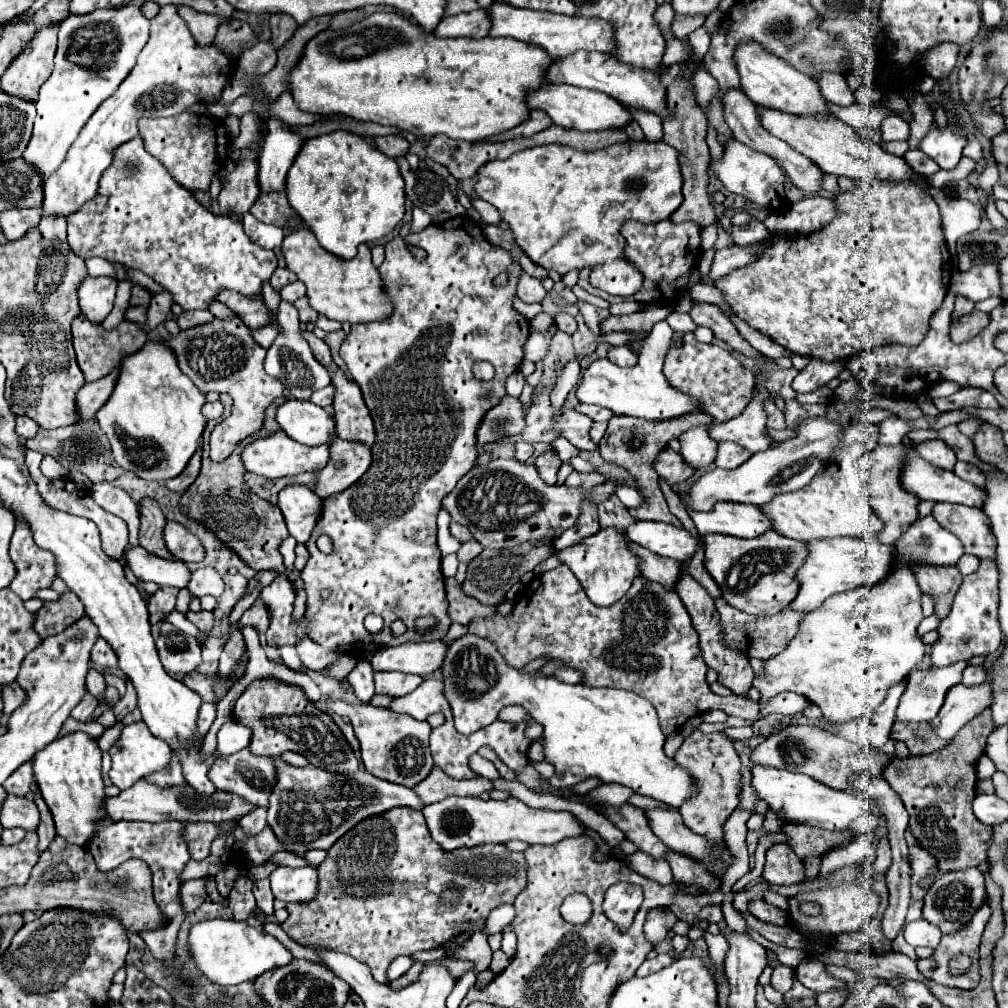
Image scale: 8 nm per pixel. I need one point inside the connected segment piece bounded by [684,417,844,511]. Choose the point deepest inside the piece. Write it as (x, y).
(790, 465)

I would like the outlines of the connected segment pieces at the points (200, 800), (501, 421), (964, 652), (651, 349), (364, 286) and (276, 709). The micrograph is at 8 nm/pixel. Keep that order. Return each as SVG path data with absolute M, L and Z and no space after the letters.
M140 779L138 783L134 783L130 789L122 791L118 797L108 797L106 799L108 819L114 819L114 821L128 819L128 821L162 823L162 821L178 819L178 821L186 821L186 823L188 821L226 823L226 819L238 819L240 821L252 809L256 809L252 803L248 803L246 799L242 799L242 797L238 797L234 793L214 791L214 795L198 795L194 791L194 787L190 787L188 783L178 785L178 787L158 787L158 785L148 783L144 779Z
M506 395L502 403L486 413L478 427L478 447L504 437L516 437L524 429L524 407L520 399Z
M982 559L974 575L966 575L954 597L948 617L938 627L938 641L932 645L932 667L946 667L962 659L994 653L1002 643L998 627L998 569L994 561Z
M658 321L652 329L652 335L646 339L640 351L640 359L636 367L618 367L610 363L608 359L598 359L586 369L586 375L582 379L582 385L578 387L576 395L582 403L592 403L600 407L612 409L616 415L630 415L640 417L646 421L662 421L662 419L674 419L682 417L694 411L700 411L700 401L696 401L692 395L686 395L678 389L674 389L666 377L662 375L662 363L664 355L672 341L672 329L666 321Z
M296 229L284 237L282 253L286 259L286 265L290 271L298 275L298 279L308 287L308 299L312 309L316 309L320 315L326 315L328 319L340 321L340 323L370 323L370 321L386 321L392 315L392 301L386 295L384 281L378 273L378 269L372 263L370 247L360 245L358 255L354 259L340 259L332 253L328 253L312 231L308 229Z
M256 679L240 695L234 707L234 719L252 729L250 751L254 755L278 757L284 751L296 751L308 757L310 765L324 767L334 773L350 773L358 769L358 761L348 741L330 719L330 715L318 711L306 695L286 683L276 679Z

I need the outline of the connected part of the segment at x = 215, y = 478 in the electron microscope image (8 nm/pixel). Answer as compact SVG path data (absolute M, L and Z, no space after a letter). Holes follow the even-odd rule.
M221 393L219 400L224 405L224 413L217 420L208 421L206 424L202 434L202 471L200 471L198 479L188 487L188 491L180 497L180 507L182 507L182 511L190 519L198 521L208 531L212 531L222 541L222 545L232 549L254 571L276 571L276 575L284 575L286 567L284 567L282 555L278 551L278 545L282 543L282 539L288 537L284 515L282 515L282 511L276 505L260 499L258 495L254 495L246 487L246 481L244 481L246 467L244 467L244 463L240 459L240 453L242 453L244 445L258 438L270 437L272 433L280 431L278 421L276 421L276 410L285 402L286 398L281 396L268 407L268 411L266 411L266 425L264 425L262 431L257 431L244 439L244 441L241 441L238 447L236 447L236 451L226 461L214 463L209 456L210 434L216 425L230 416L233 404L232 398L226 393ZM254 513L258 515L258 529L256 531L254 531Z

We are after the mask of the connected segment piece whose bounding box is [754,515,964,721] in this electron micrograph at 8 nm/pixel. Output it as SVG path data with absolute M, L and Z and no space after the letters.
M932 515L912 523L896 543L898 563L886 583L880 583L870 589L858 587L826 599L822 607L802 617L798 633L786 645L786 649L764 661L764 677L754 679L754 687L762 693L762 699L766 699L766 693L792 691L796 695L806 697L810 703L818 705L822 709L824 719L828 721L852 721L876 711L876 707L882 705L882 699L886 699L886 691L894 687L894 683L900 683L904 677L908 677L908 673L926 655L926 645L918 635L918 625L924 619L920 607L922 591L916 583L910 565L912 563L956 565L962 553L964 553L962 543L950 531L940 527Z

